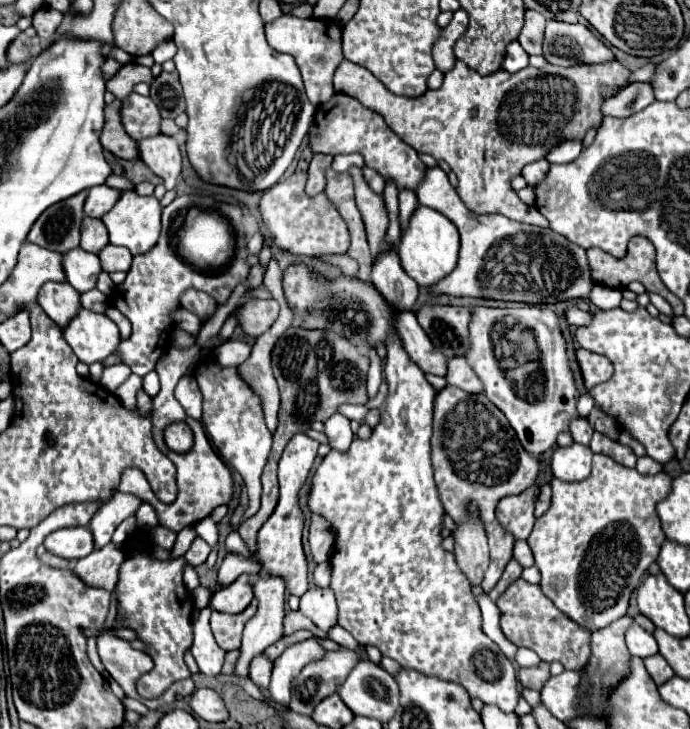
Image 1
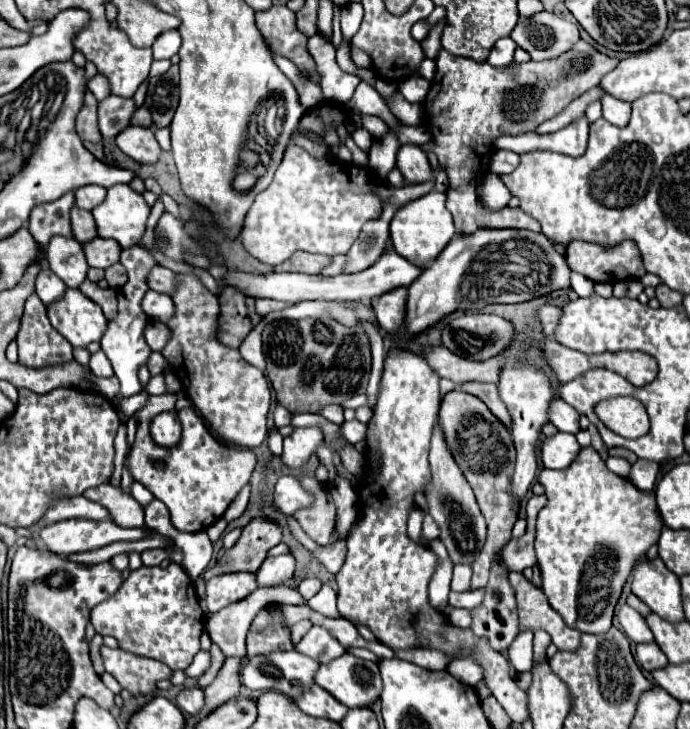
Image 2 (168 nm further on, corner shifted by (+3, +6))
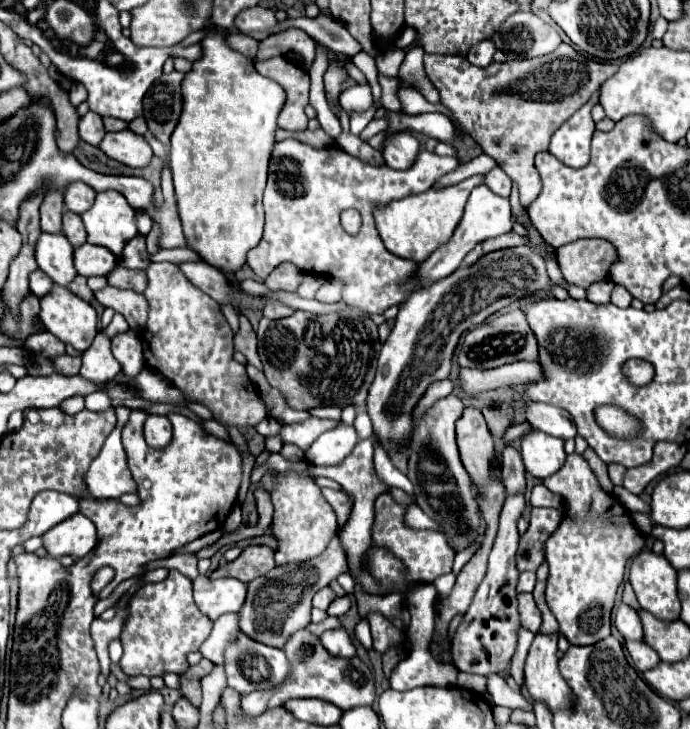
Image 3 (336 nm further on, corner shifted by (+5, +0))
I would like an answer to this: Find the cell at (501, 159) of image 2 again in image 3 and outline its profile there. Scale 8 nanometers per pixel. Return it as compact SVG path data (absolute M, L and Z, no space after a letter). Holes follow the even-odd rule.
M474 175L458 185L444 187L444 189L428 189L420 195L410 195L404 197L402 201L400 199L392 201L384 209L374 211L376 227L386 249L402 259L410 259L416 263L428 259L428 255L432 255L440 245L450 241L458 221L462 219L464 205L472 187L482 183L484 183L484 175Z

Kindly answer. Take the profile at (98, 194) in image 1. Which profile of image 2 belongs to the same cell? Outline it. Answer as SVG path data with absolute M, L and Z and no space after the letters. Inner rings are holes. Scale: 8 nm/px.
M86 185L86 187L76 189L74 197L76 197L76 207L92 211L96 205L100 205L104 201L106 189L100 185Z

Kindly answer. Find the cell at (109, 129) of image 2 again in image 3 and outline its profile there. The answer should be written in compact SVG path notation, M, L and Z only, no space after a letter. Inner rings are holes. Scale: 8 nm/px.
M88 111L80 119L80 137L90 145L98 145L104 135L106 135L106 129L104 129L102 115L96 115L94 111Z

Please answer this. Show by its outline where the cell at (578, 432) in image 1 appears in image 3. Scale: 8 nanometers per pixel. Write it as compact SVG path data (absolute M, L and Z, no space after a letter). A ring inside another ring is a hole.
M528 403L526 417L534 429L540 429L552 437L560 437L566 441L576 435L576 427L566 411L548 403Z

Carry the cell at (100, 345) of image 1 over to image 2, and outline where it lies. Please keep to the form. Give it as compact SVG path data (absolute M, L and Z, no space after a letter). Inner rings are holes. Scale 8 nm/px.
M66 289L64 297L50 303L48 319L72 347L86 347L92 341L100 341L108 323L100 305L90 301L78 289Z

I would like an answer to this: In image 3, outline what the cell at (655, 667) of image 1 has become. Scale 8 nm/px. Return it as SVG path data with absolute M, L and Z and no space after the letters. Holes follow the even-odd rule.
M626 641L626 649L634 661L634 667L642 673L656 667L656 663L660 663L658 653L644 641Z

